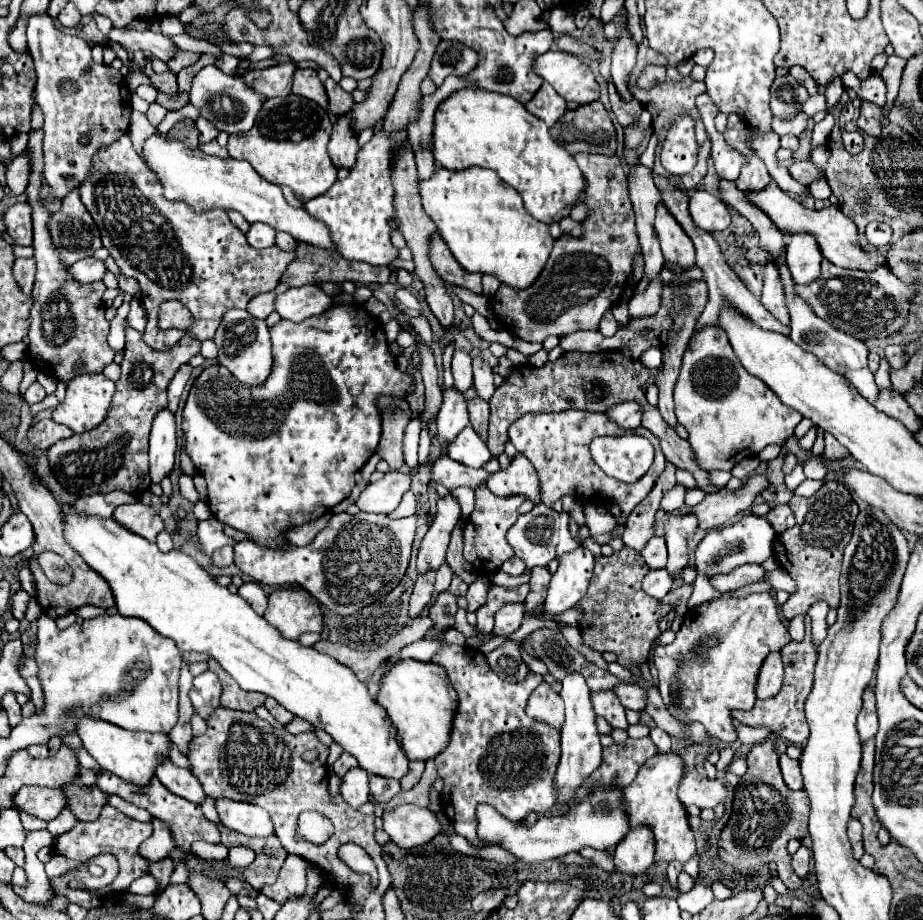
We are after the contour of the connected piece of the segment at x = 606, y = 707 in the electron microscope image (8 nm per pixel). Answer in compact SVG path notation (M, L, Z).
M592 691L590 699L596 715L604 717L612 727L618 727L618 729L628 727L628 721L624 717L624 707L620 699L614 695L614 691Z

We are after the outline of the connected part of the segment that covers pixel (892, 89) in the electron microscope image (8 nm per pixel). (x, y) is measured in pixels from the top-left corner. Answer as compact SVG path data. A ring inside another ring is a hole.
M890 55L888 61L886 61L886 67L880 71L880 77L884 77L882 81L886 83L886 91L888 91L888 99L886 99L886 105L882 107L882 117L880 117L882 127L890 125L888 113L894 107L894 99L896 99L896 93L898 93L898 87L900 87L900 77L902 77L904 67L906 67L904 59L900 59L898 55Z

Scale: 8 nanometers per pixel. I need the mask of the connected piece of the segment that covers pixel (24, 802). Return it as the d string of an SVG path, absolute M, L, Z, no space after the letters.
M24 785L14 797L12 805L18 807L24 813L30 813L38 819L50 821L54 819L60 809L64 807L64 795L60 789L48 789L48 787L32 787Z

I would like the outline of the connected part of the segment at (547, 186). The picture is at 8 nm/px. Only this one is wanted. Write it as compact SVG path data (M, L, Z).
M458 89L450 93L436 107L432 141L436 163L446 169L478 165L496 171L502 181L522 195L530 215L546 225L566 217L584 191L584 177L574 157L550 137L542 119L536 119L508 95L486 89Z

